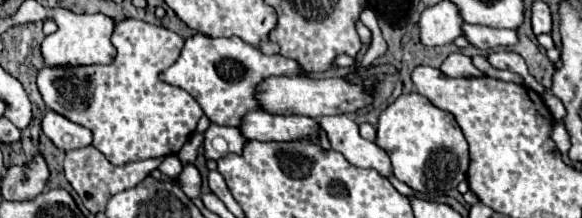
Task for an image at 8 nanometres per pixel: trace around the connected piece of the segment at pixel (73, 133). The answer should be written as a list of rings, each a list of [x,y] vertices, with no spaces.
[[[47,109],[41,125],[43,125],[43,133],[61,151],[71,151],[71,149],[87,147],[91,143],[91,131],[89,129],[69,121],[67,117],[61,117],[59,113],[53,113],[51,109]]]

